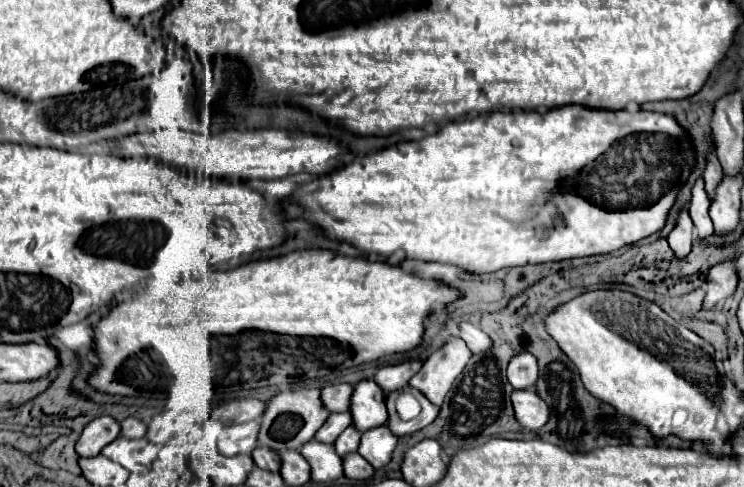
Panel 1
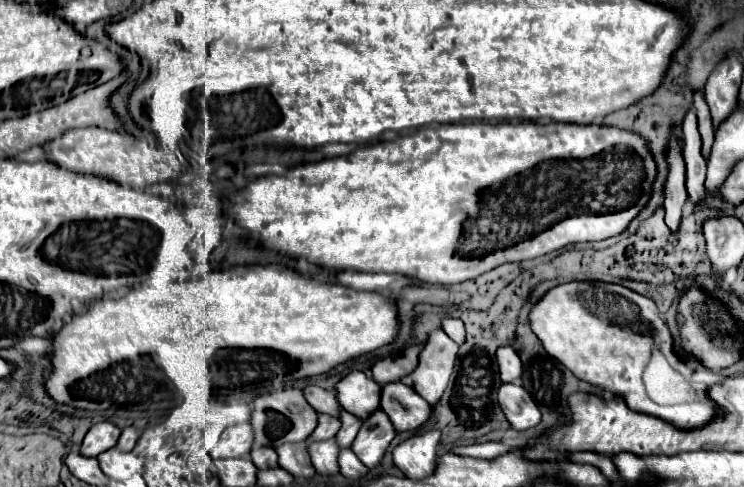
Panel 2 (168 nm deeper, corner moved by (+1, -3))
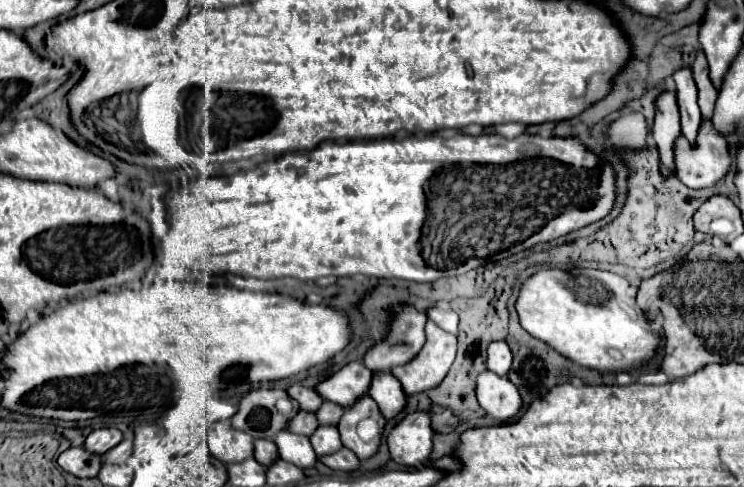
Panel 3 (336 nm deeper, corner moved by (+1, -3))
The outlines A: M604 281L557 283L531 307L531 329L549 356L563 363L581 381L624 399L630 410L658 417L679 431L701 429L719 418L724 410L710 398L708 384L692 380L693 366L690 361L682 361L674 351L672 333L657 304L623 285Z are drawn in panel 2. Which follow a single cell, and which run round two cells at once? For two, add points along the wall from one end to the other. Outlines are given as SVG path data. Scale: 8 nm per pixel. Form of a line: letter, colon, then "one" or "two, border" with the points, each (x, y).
A: one

